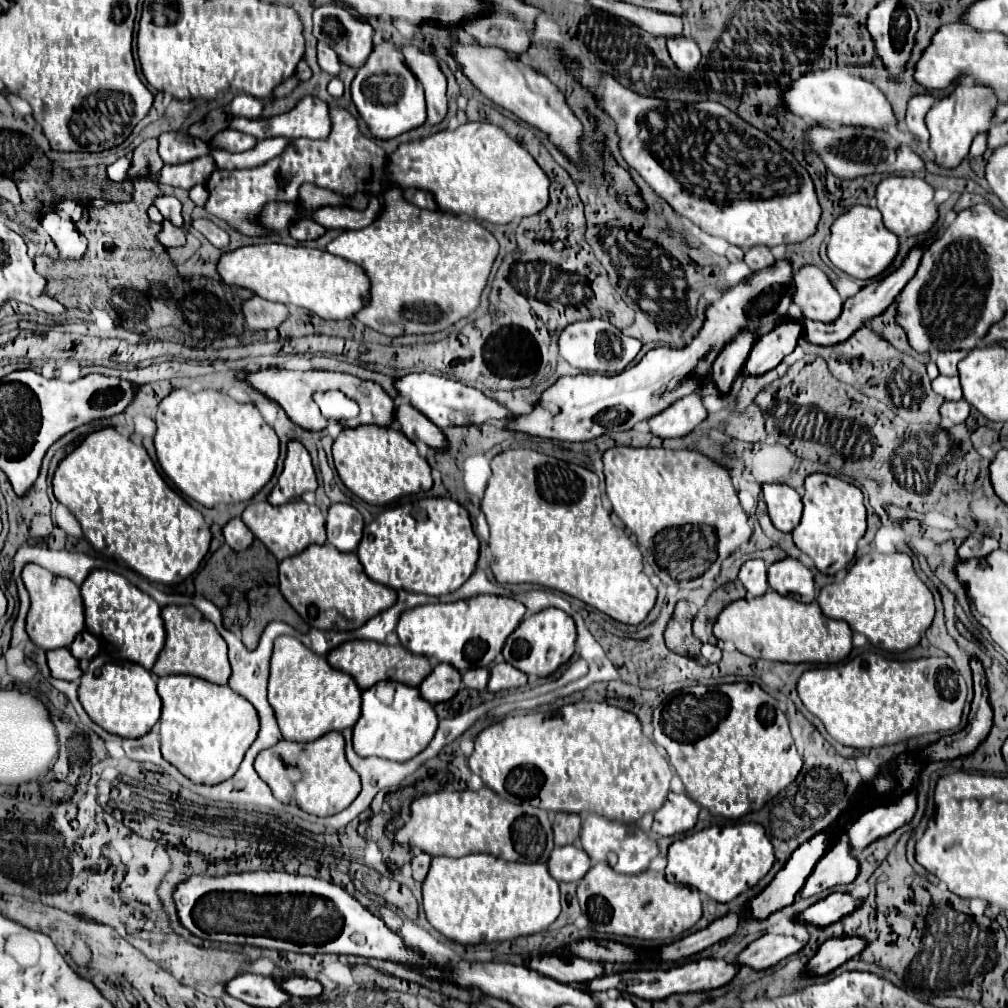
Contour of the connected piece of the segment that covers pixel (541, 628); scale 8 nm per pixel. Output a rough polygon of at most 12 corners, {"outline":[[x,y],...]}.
{"outline":[[556,607],[526,617],[502,655],[548,677],[574,655],[576,625]]}

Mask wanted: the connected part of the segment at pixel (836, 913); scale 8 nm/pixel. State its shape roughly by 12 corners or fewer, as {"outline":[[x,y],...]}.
{"outline":[[832,893],[800,915],[824,927],[852,913],[860,901],[850,893]]}

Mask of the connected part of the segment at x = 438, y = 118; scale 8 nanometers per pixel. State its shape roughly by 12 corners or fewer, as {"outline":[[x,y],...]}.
{"outline":[[414,45],[402,49],[410,71],[424,85],[428,123],[448,111],[446,77],[434,57]]}

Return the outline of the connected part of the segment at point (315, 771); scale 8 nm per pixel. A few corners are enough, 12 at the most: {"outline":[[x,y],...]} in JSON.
{"outline":[[336,731],[282,739],[254,769],[282,803],[328,817],[362,789]]}

